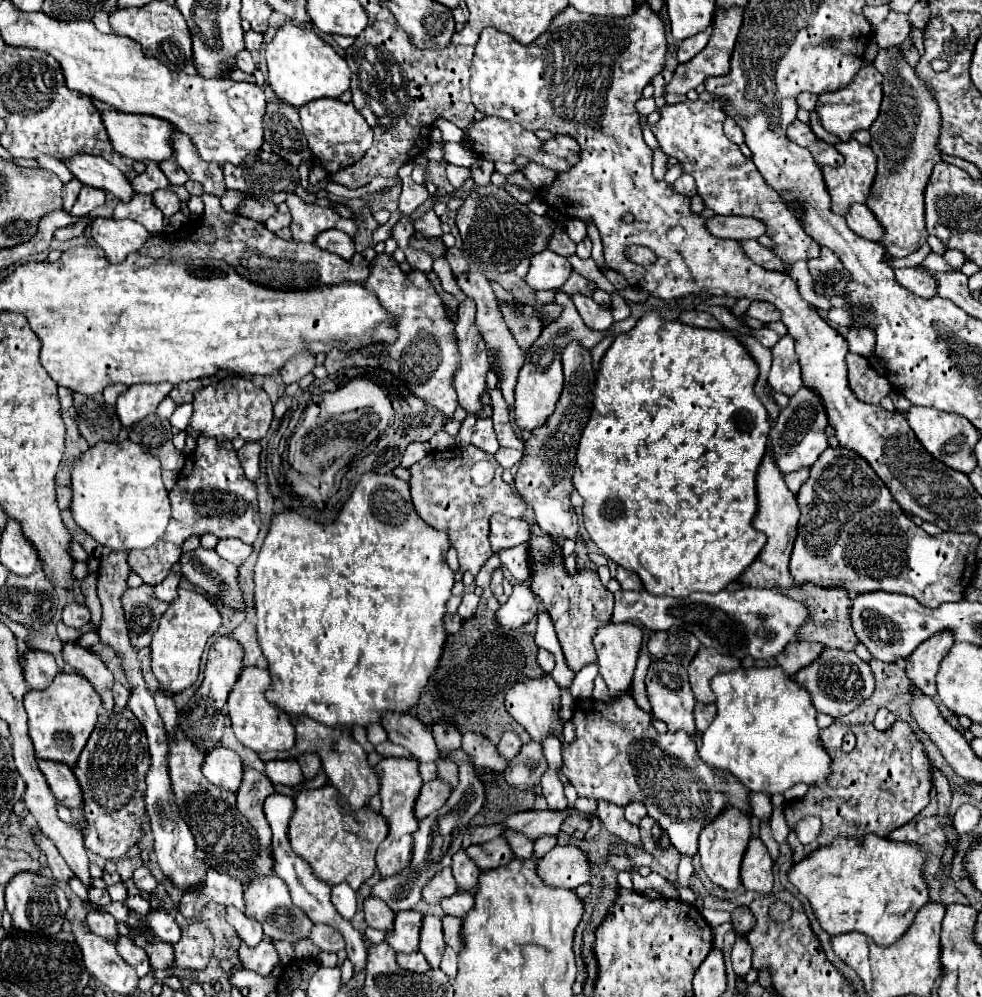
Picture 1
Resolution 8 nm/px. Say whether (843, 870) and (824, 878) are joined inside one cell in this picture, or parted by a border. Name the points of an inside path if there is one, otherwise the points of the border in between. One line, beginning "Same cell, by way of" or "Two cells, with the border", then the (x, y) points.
Same cell, by way of (843, 883)

